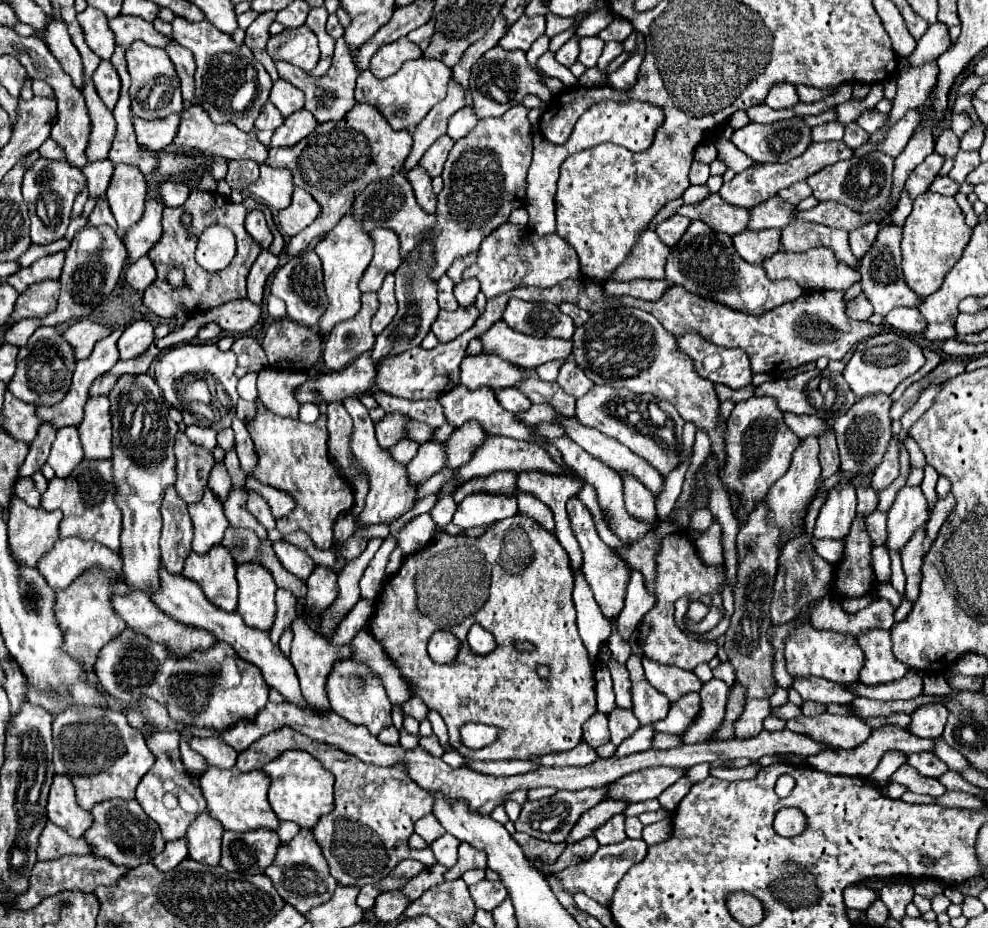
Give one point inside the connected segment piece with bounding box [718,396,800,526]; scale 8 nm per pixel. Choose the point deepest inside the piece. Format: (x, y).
(759, 446)

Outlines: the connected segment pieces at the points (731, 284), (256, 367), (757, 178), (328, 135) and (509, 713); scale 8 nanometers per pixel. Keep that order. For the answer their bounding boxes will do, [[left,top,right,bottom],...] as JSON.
[[666,220,804,316],[232,336,268,372],[718,140,854,210],[270,104,412,256],[368,514,596,760]]

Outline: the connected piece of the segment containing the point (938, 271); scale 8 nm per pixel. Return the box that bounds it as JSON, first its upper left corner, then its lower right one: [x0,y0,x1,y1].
[902,192,972,298]

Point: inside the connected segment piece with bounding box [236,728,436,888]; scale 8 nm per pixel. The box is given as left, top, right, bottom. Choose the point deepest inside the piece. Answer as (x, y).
(366, 835)

